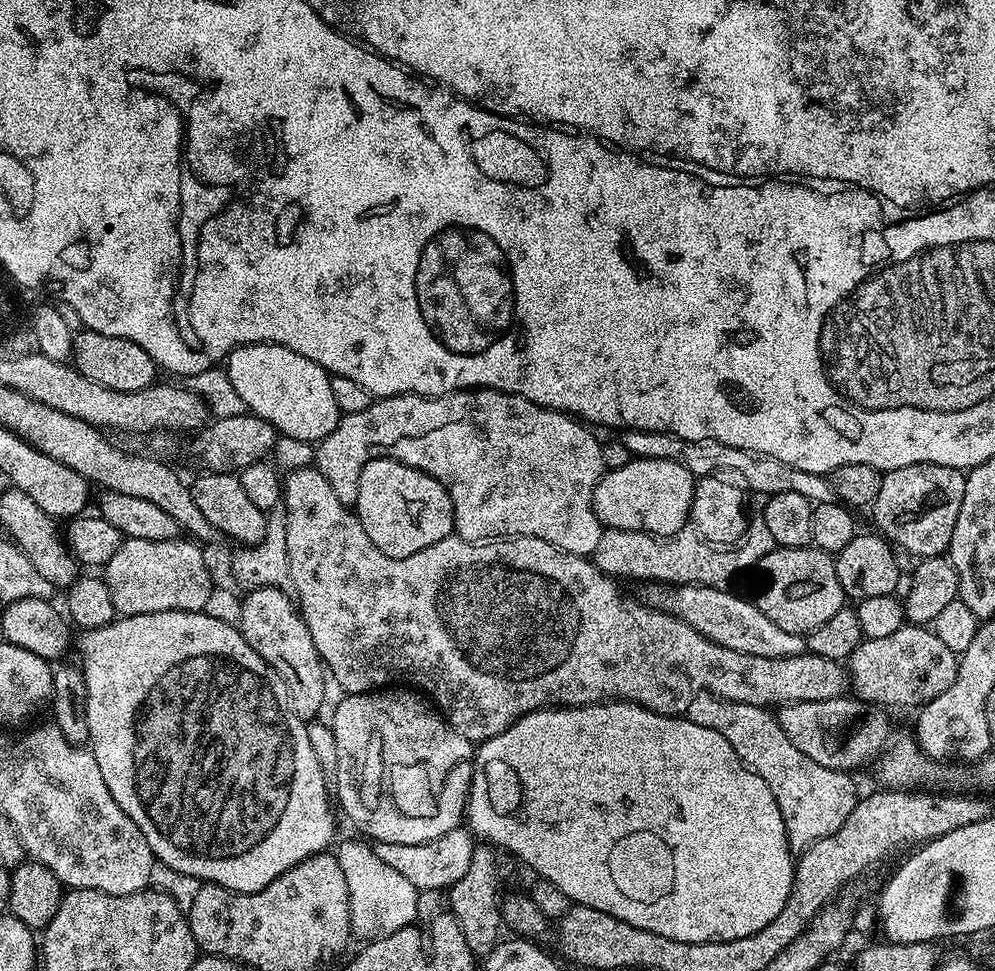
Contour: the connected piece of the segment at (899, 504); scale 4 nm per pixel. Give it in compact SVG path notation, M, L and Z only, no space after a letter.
M915 464L890 470L882 475L882 486L878 498L873 502L870 512L876 515L876 524L885 537L892 538L896 532L896 519L920 512L923 508L959 508L964 493L965 473L959 468L938 466L937 464Z

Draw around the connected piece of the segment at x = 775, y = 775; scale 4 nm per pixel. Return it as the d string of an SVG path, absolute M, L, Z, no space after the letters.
M693 699L686 719L698 726L718 730L718 734L734 746L734 754L742 758L744 765L770 786L770 794L774 794L774 802L778 802L778 810L782 810L788 847L793 853L804 852L814 842L834 834L838 826L850 818L850 810L854 810L858 799L853 777L846 772L818 766L814 758L806 758L806 754L802 754L786 734L782 734L782 726L769 709L747 706L711 708L700 700L703 699Z

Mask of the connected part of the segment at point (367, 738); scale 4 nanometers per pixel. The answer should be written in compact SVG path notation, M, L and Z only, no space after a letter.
M392 686L387 690L373 690L371 692L357 692L345 695L338 706L338 714L334 714L332 723L334 742L338 742L338 762L334 773L334 796L340 799L340 808L365 832L363 835L369 841L400 844L427 844L436 838L442 838L448 831L461 827L466 816L468 791L472 781L472 762L474 759L473 741L467 740L458 730L448 725L443 715L419 691L409 690L404 686Z

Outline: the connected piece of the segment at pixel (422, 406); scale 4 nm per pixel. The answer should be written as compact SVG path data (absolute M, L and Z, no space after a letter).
M473 388L462 392L451 392L445 396L413 396L401 394L398 396L385 396L373 399L366 410L358 410L358 414L349 416L341 415L338 426L328 437L319 441L314 448L314 467L330 482L334 494L343 504L355 505L358 494L358 482L362 470L372 460L378 458L390 458L402 462L406 466L414 466L426 474L430 474L450 494L450 502L454 510L455 535L461 536L464 540L483 542L497 538L511 538L514 536L533 536L550 542L562 552L569 552L575 556L591 557L594 546L598 546L598 538L602 531L600 520L595 516L592 499L594 498L595 487L598 486L601 476L606 471L604 465L604 448L596 441L593 429L587 423L573 418L566 412L555 412L552 408L543 408L534 402L530 402L525 396L513 396L510 392L499 392L496 388Z

